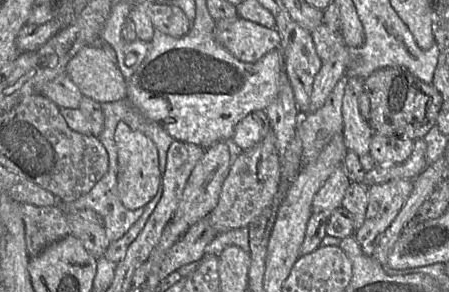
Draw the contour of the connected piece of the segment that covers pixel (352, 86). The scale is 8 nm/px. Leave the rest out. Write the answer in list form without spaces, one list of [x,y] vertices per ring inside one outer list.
[[[351,77],[346,85],[342,103],[344,143],[359,157],[370,153],[373,130],[359,109],[359,97],[364,91],[365,79]]]

